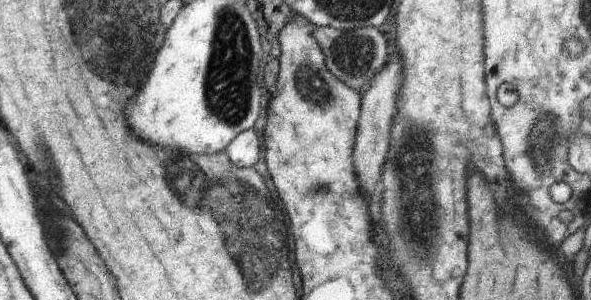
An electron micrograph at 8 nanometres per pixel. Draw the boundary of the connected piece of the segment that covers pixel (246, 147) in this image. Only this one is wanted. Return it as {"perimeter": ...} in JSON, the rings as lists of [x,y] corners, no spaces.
{"perimeter":[[[252,127],[238,134],[226,147],[225,151],[231,163],[242,168],[253,168],[262,156],[261,151],[263,148],[264,146],[258,138],[256,129]]]}

